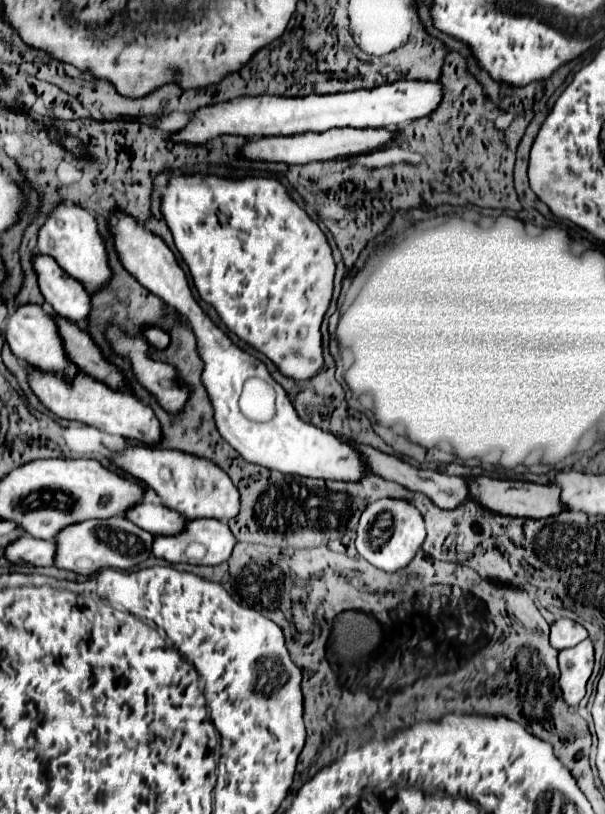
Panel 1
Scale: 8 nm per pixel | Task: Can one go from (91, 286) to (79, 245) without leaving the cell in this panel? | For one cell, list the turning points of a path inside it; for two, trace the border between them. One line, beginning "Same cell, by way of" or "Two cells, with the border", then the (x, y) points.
Same cell, by way of (95, 266)

